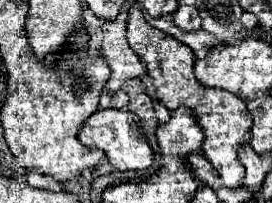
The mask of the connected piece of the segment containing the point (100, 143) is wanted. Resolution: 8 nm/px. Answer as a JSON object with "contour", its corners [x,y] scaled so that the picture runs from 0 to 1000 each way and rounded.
{"contour":[[[360,537],[346,567],[316,586],[316,616],[301,616],[287,675],[301,714],[331,734],[375,734],[404,813],[434,842],[551,852],[566,823],[566,754],[529,675],[529,645],[522,645],[522,616],[500,557],[426,547],[426,537]]]}

